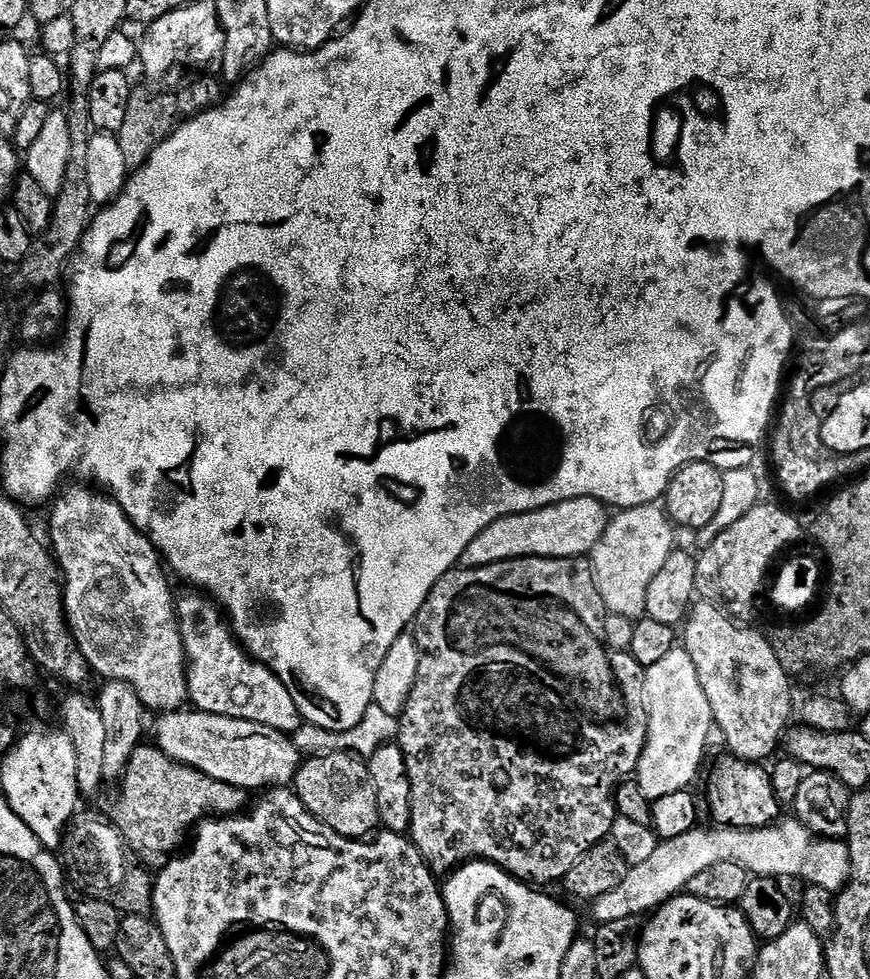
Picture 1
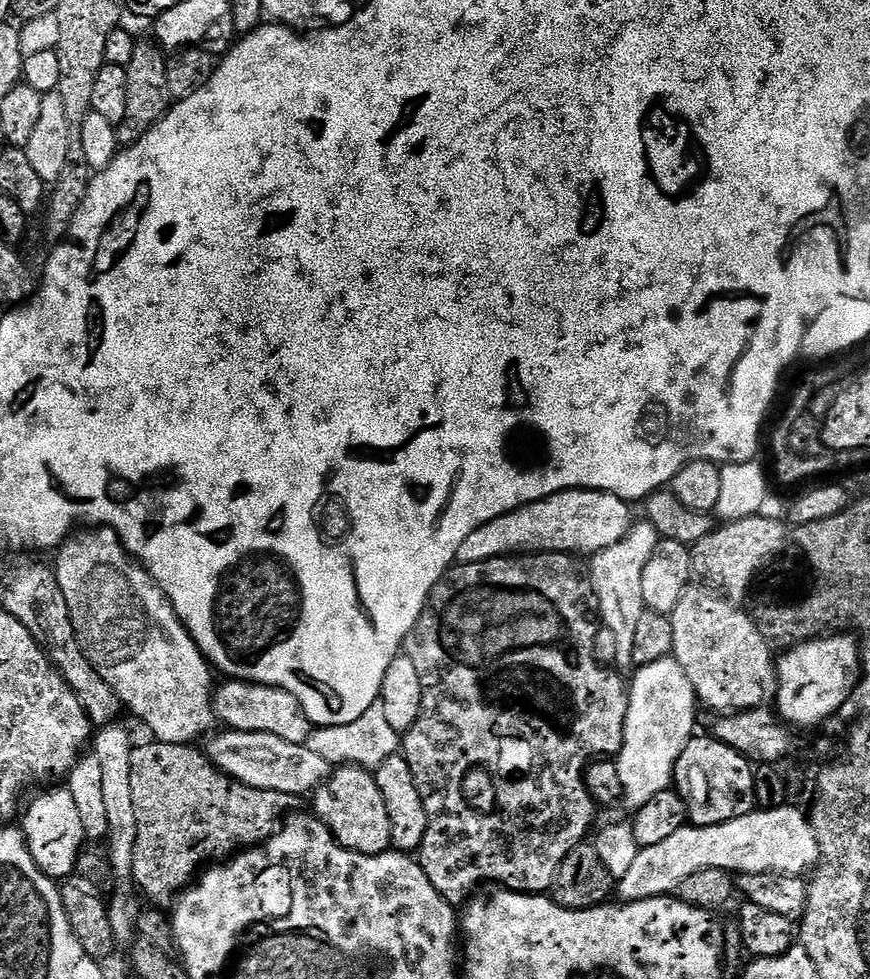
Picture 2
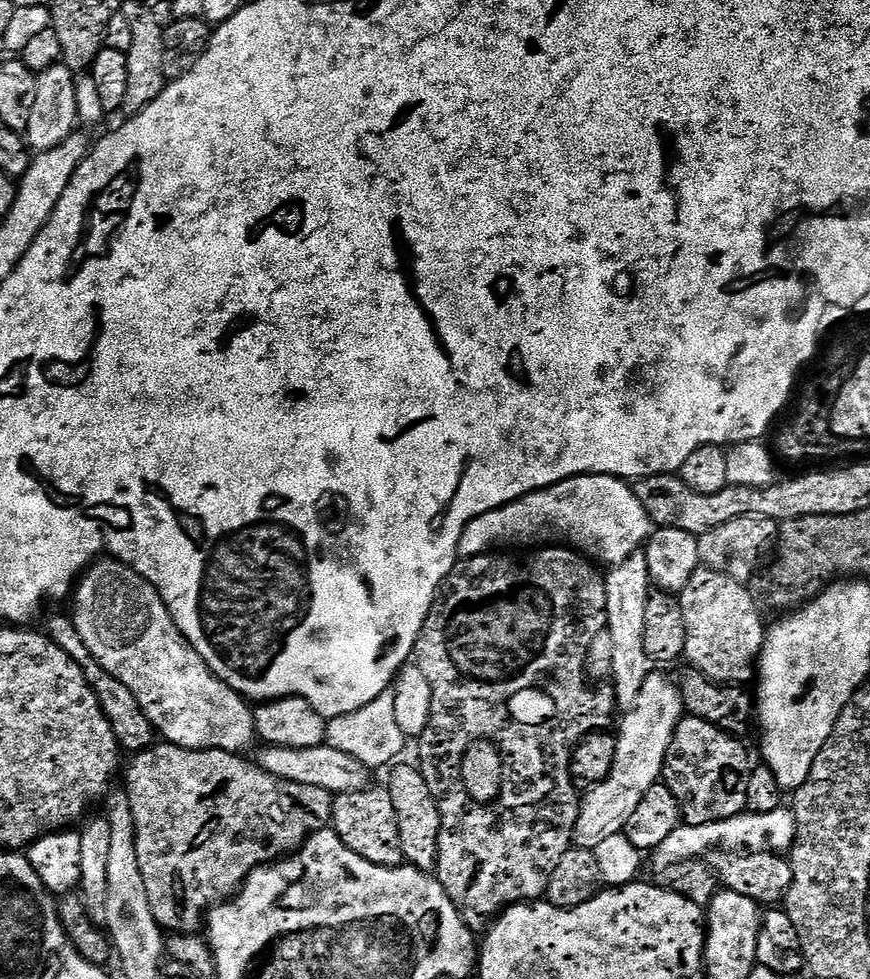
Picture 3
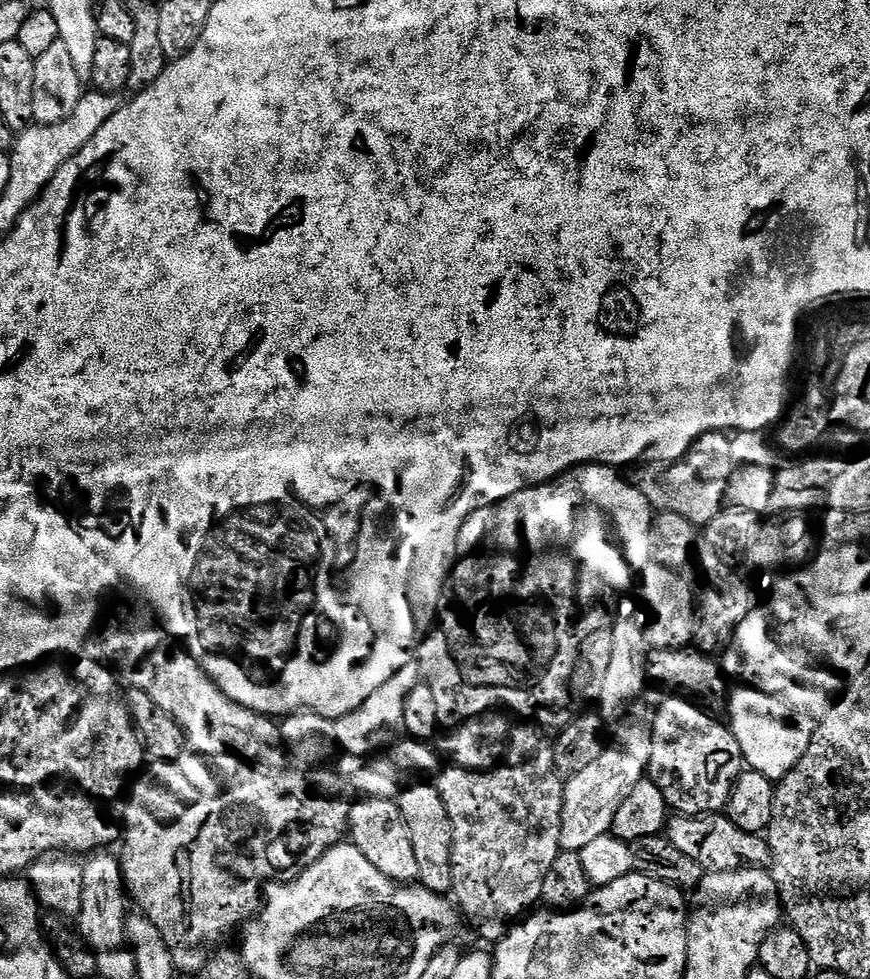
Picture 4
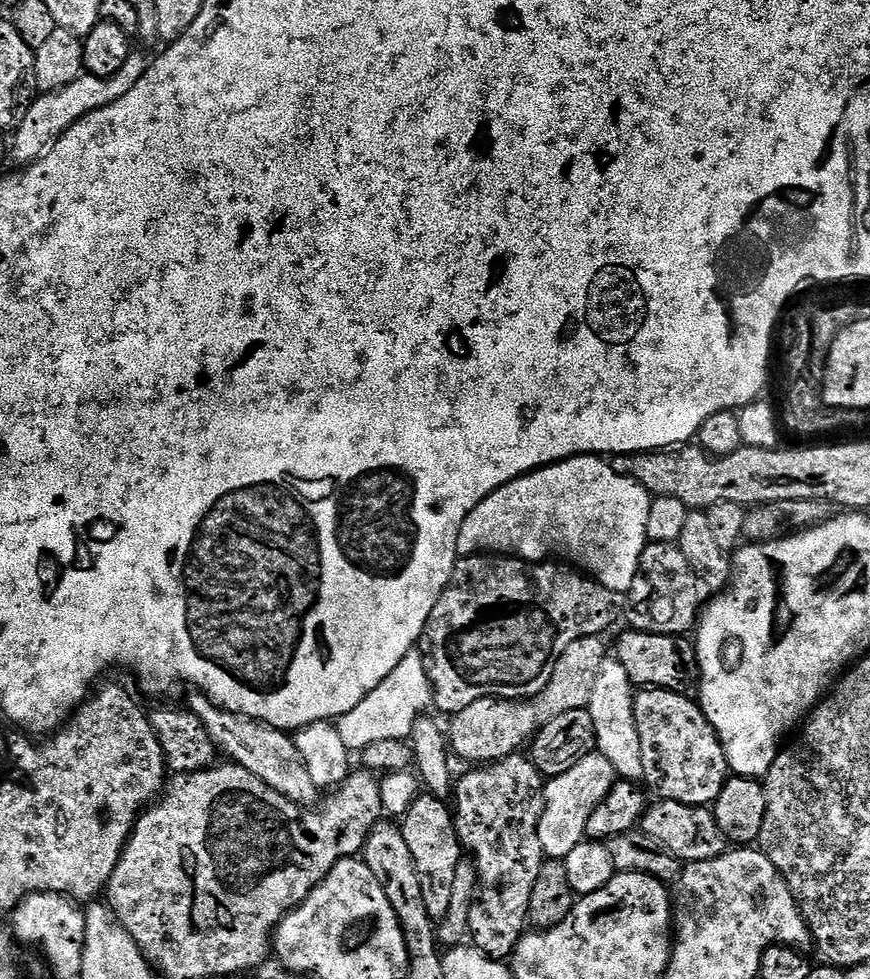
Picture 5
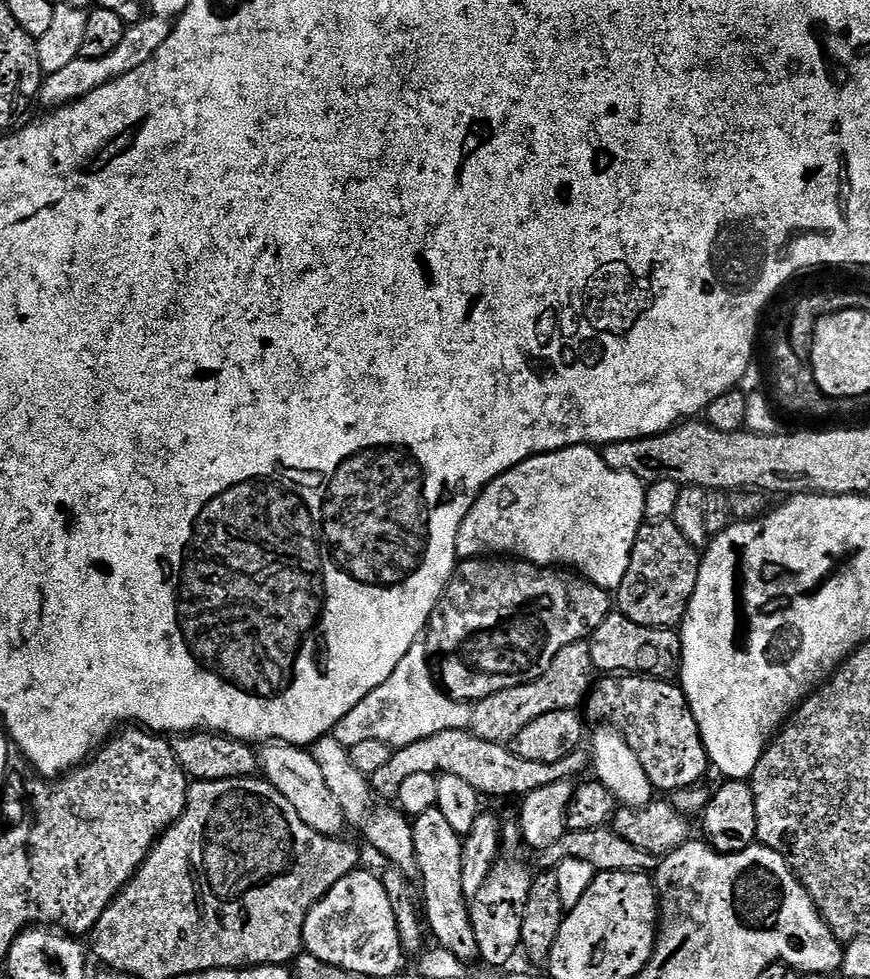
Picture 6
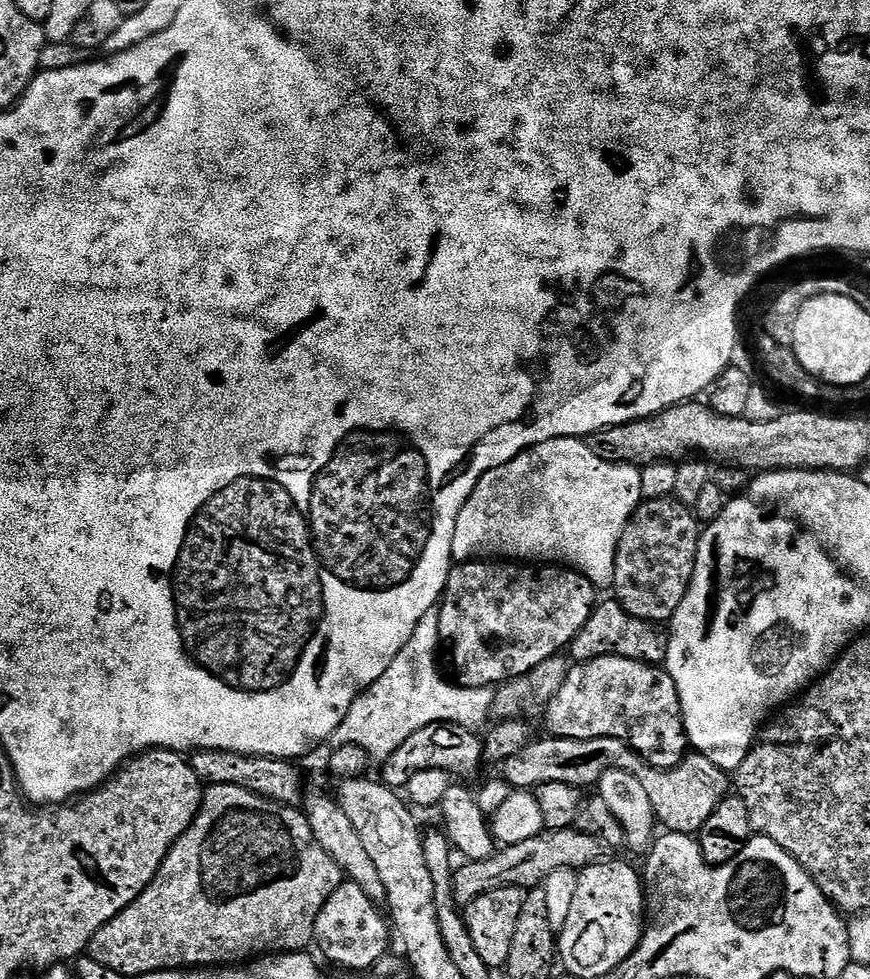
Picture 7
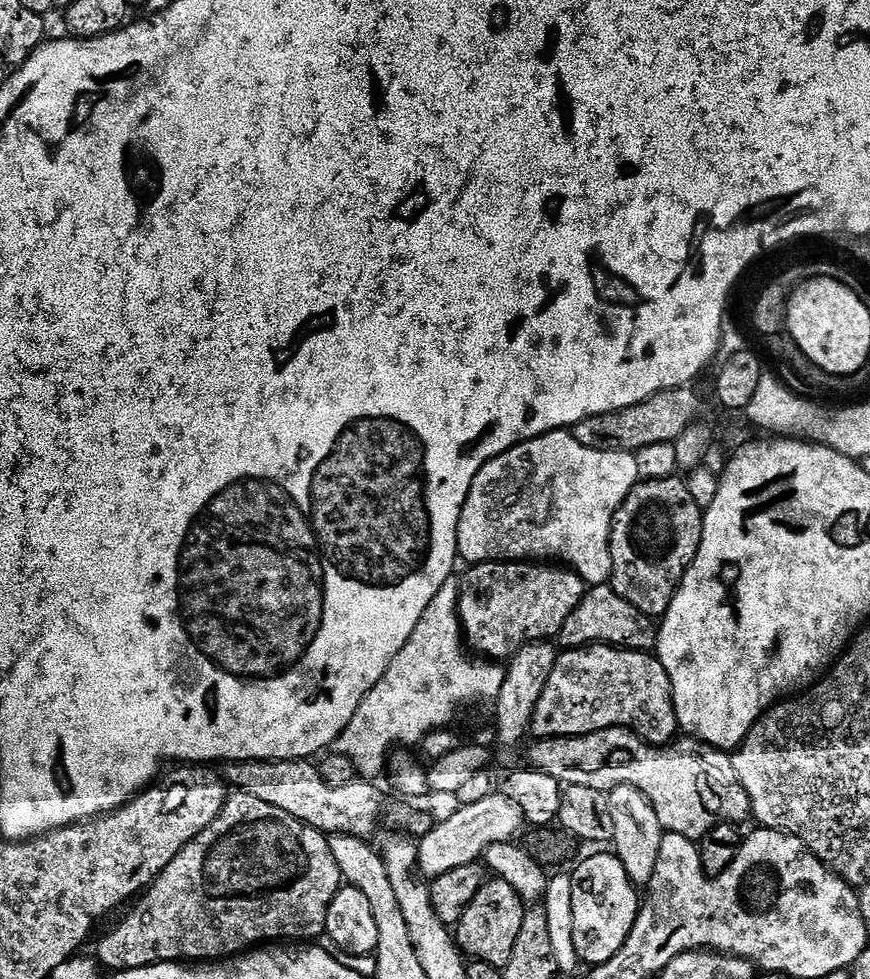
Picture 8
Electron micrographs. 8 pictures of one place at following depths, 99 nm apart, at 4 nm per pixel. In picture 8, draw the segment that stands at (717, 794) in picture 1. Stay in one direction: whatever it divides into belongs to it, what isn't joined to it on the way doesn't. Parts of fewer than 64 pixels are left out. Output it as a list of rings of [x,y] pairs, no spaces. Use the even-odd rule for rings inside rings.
[[[590,644],[586,648],[570,648],[561,651],[554,662],[549,680],[546,682],[545,688],[538,698],[536,709],[533,712],[530,729],[531,735],[539,738],[542,733],[549,732],[551,736],[585,736],[586,734],[594,734],[598,730],[606,730],[607,728],[629,728],[631,732],[643,738],[647,744],[655,744],[657,746],[671,744],[673,740],[677,739],[678,725],[674,702],[672,701],[672,687],[670,686],[670,678],[662,666],[662,662],[656,659],[652,652],[635,652],[629,648],[613,648],[610,644]]]

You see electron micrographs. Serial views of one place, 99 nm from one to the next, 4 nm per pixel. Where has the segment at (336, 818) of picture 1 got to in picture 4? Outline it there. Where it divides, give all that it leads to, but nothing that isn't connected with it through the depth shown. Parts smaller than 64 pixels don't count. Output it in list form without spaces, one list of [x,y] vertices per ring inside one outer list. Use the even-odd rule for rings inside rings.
[[[371,798],[357,799],[357,804],[353,803],[348,809],[348,836],[350,842],[358,850],[362,850],[362,854],[366,854],[366,858],[373,866],[378,866],[378,870],[382,874],[386,874],[386,878],[390,878],[395,884],[408,886],[418,877],[418,858],[414,858],[414,846],[410,842],[410,830],[406,830],[406,822],[400,813],[400,806],[396,800],[374,800]]]

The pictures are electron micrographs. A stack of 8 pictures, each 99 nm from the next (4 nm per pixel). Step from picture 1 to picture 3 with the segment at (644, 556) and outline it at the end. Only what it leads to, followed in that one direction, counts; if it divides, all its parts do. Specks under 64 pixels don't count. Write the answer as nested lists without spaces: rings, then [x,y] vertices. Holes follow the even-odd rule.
[[[638,551],[611,569],[606,576],[608,595],[608,622],[606,627],[614,638],[614,662],[610,677],[615,689],[616,702],[621,709],[631,710],[642,694],[642,686],[650,671],[650,661],[646,654],[646,602],[650,595],[648,563],[643,551]]]

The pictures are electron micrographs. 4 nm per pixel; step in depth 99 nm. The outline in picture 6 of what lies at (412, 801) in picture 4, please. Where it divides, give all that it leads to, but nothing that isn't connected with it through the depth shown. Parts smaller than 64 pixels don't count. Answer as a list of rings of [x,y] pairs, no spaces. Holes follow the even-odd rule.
[[[436,807],[426,810],[412,820],[412,833],[414,834],[414,850],[416,851],[416,872],[418,877],[420,876],[418,884],[422,889],[422,911],[431,939],[433,936],[436,939],[433,941],[439,947],[445,948],[451,954],[454,954],[455,958],[465,962],[479,961],[480,951],[478,950],[478,938],[474,938],[470,900],[462,890],[463,839],[450,827],[450,822],[442,815],[442,810],[438,810]]]

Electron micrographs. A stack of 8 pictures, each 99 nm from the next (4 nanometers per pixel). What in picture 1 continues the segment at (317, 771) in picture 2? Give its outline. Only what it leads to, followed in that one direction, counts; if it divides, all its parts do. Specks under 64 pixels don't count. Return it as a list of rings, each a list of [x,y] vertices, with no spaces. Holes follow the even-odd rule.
[[[177,710],[165,712],[156,724],[155,747],[161,748],[174,762],[190,766],[218,782],[226,782],[235,788],[253,790],[271,790],[291,785],[295,781],[302,763],[302,754],[296,749],[295,739],[291,735],[262,726],[258,722],[246,722],[229,716],[219,716],[199,710]]]

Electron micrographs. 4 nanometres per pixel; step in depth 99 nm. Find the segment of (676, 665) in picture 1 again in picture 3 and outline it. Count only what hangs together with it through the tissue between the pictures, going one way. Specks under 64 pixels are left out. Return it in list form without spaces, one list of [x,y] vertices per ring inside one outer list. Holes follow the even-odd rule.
[[[656,670],[649,671],[642,686],[638,702],[627,713],[624,721],[619,721],[620,732],[616,736],[617,756],[609,776],[591,785],[580,800],[580,813],[576,819],[574,844],[577,848],[595,849],[605,840],[621,835],[630,822],[630,814],[638,810],[646,790],[654,786],[664,770],[664,759],[670,750],[670,742],[676,733],[676,725],[684,719],[684,700],[675,679]]]

